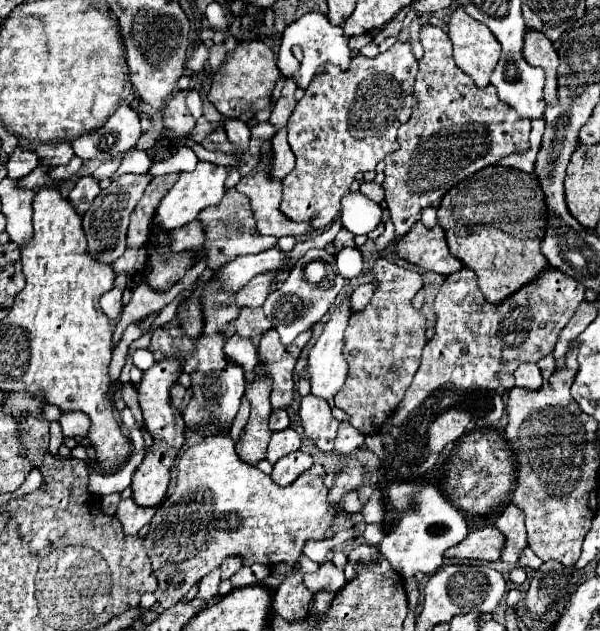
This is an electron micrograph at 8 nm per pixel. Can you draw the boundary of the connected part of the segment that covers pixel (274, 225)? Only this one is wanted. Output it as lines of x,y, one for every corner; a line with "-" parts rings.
273,151
267,153
267,163
263,163
263,171
257,171
251,177
241,177
237,183
237,191
251,199
251,211
257,221
257,229
263,235
305,235
311,229
309,223
291,221
279,210
283,196
283,181
271,177

